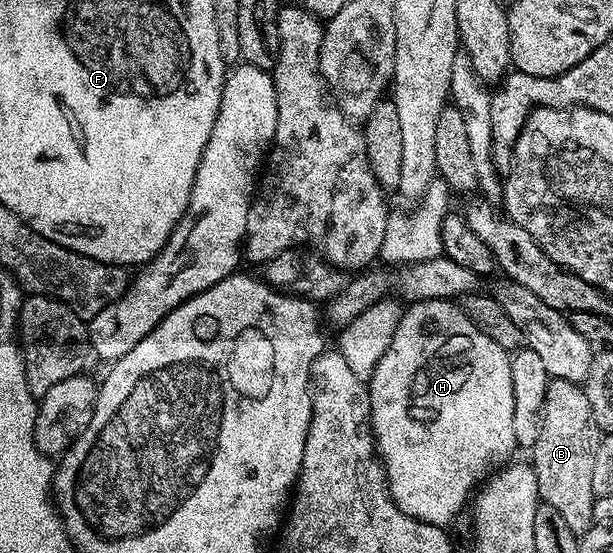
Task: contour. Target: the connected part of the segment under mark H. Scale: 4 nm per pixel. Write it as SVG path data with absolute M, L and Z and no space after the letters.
M444 298L411 303L401 313L398 329L394 331L394 336L390 340L390 348L386 348L386 356L382 356L382 360L378 360L366 385L372 424L372 441L376 444L379 465L382 470L384 466L384 474L388 477L389 491L387 490L387 493L390 495L392 503L402 512L406 512L406 516L417 518L426 524L447 527L448 522L454 521L456 513L463 508L464 501L466 501L466 506L477 487L489 475L501 469L513 457L513 455L511 456L512 449L517 449L518 443L514 436L514 390L510 388L509 351L498 348L498 344L494 344L494 340L490 340L490 336L478 332L478 328L474 328L474 324L455 301Z

